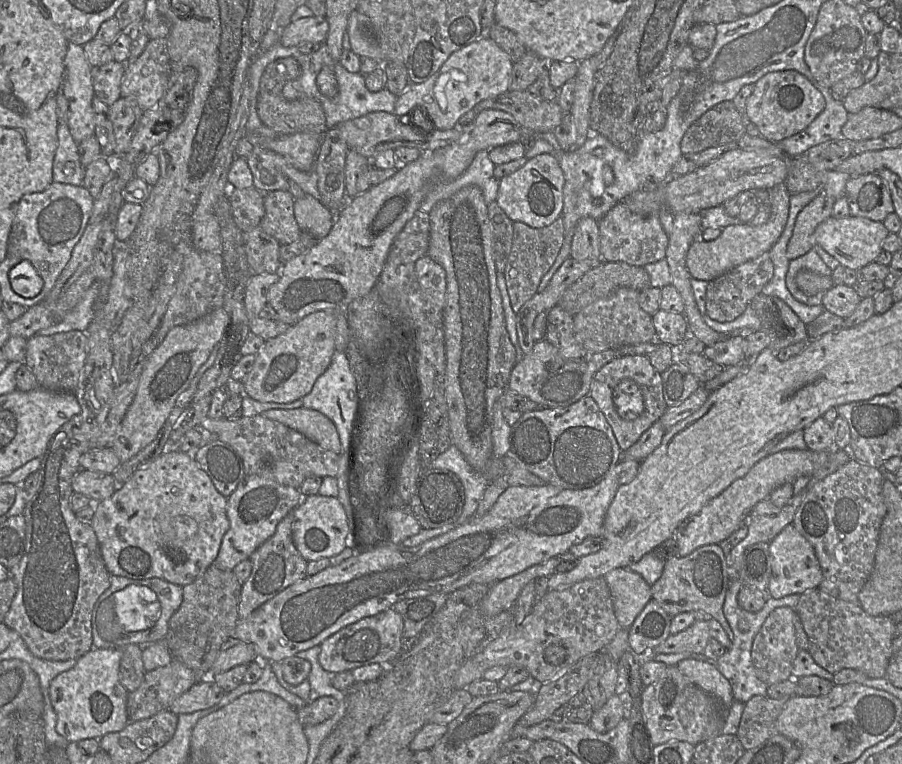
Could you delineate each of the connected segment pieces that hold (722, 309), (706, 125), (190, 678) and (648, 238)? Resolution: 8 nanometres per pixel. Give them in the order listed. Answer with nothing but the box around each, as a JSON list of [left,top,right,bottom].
[[706,251,774,322],[680,101,746,155],[127,659,196,721],[598,202,669,267]]

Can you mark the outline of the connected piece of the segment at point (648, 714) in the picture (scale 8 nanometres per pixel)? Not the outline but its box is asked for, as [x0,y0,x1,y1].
[641,666,728,746]

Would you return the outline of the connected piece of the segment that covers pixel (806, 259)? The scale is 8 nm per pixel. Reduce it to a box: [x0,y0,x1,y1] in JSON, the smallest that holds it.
[785,249,833,306]

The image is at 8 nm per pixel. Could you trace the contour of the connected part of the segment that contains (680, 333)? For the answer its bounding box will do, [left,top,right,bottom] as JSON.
[652,310,689,348]

